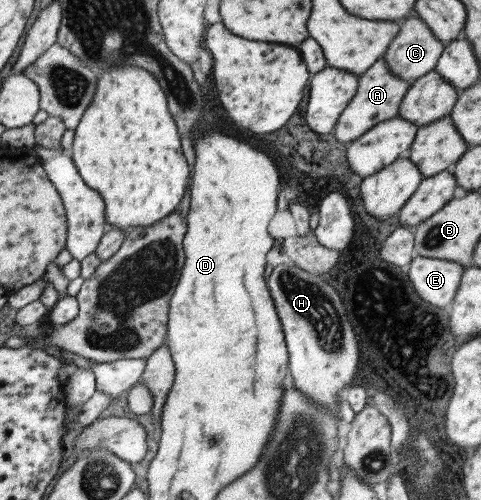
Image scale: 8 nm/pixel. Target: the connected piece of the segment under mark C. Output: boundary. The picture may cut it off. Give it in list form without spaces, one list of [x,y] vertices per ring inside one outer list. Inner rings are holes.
[[[407,18],[382,58],[393,77],[411,83],[434,70],[444,45],[422,20]]]

